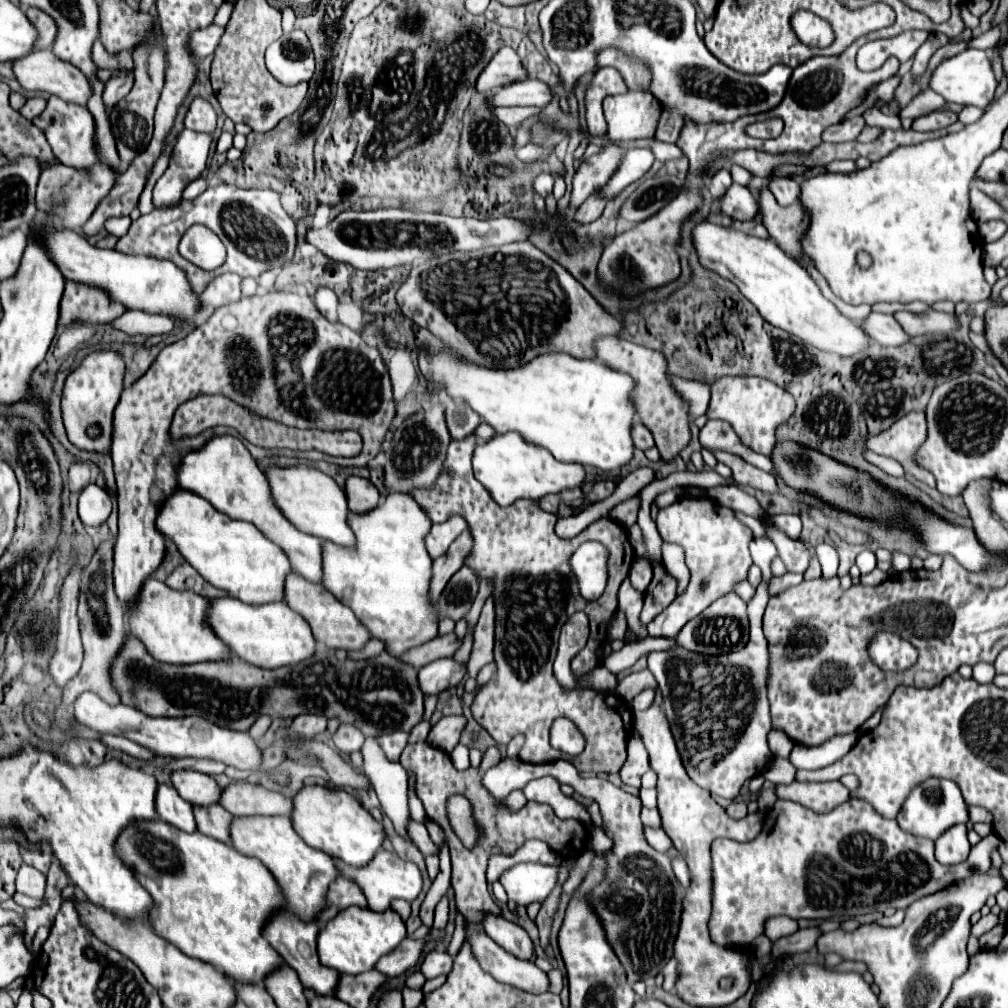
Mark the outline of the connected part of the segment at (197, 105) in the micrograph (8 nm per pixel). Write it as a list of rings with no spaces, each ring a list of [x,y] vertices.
[[[196,96],[192,100],[188,112],[186,112],[184,126],[192,128],[192,130],[200,130],[200,132],[214,132],[214,128],[216,128],[216,112],[214,112],[212,104],[206,98]]]

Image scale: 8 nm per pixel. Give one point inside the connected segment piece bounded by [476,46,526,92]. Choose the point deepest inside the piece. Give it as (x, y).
(505, 68)

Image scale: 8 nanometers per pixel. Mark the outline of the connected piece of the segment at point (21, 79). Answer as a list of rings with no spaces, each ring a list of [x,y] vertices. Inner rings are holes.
[[[38,50],[38,52],[32,52],[30,56],[16,60],[12,64],[12,72],[14,72],[14,78],[18,80],[18,84],[26,92],[46,92],[50,96],[58,96],[62,100],[76,102],[82,106],[86,104],[88,94],[90,94],[90,84],[88,84],[86,76],[82,76],[82,72],[76,66],[56,58],[50,50]]]

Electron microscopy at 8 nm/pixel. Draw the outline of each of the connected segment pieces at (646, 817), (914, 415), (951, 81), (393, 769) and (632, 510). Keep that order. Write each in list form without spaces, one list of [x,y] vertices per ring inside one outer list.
[[[642,806],[642,822],[646,824],[646,826],[660,826],[660,814],[658,814],[658,810],[656,808],[646,808],[646,806]]]
[[[910,412],[904,418],[900,418],[896,424],[892,424],[888,430],[884,430],[878,436],[872,436],[866,442],[866,448],[890,456],[898,460],[908,476],[914,476],[920,482],[926,482],[928,486],[934,486],[934,476],[926,468],[920,468],[916,464],[916,452],[920,444],[926,440],[928,428],[926,428],[926,416],[924,412]]]
[[[964,50],[948,60],[944,60],[932,74],[930,80],[930,88],[934,92],[938,92],[940,96],[944,96],[948,102],[956,102],[962,106],[978,106],[984,108],[988,104],[988,100],[994,98],[996,88],[998,88],[998,80],[992,68],[992,60],[988,56],[986,50]]]
[[[366,738],[362,746],[364,756],[364,772],[374,784],[378,800],[382,804],[384,814],[394,822],[396,832],[408,840],[406,822],[408,822],[408,778],[406,770],[400,764],[388,762],[376,738]]]
[[[630,498],[614,506],[610,512],[610,518],[614,518],[616,522],[622,522],[624,526],[632,526],[636,522],[636,514],[638,514],[638,498]]]

